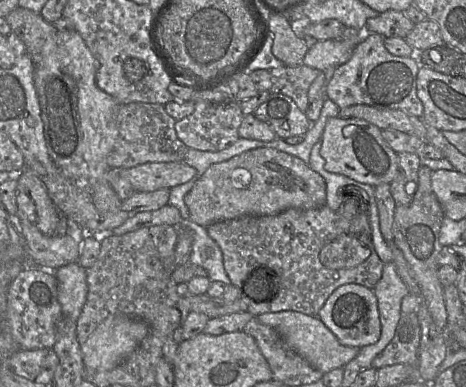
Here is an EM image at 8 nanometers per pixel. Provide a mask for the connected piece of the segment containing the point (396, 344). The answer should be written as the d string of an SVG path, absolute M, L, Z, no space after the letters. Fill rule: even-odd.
M401 312L392 340L374 358L371 367L379 369L396 364L416 364L420 341L421 327L417 313Z

